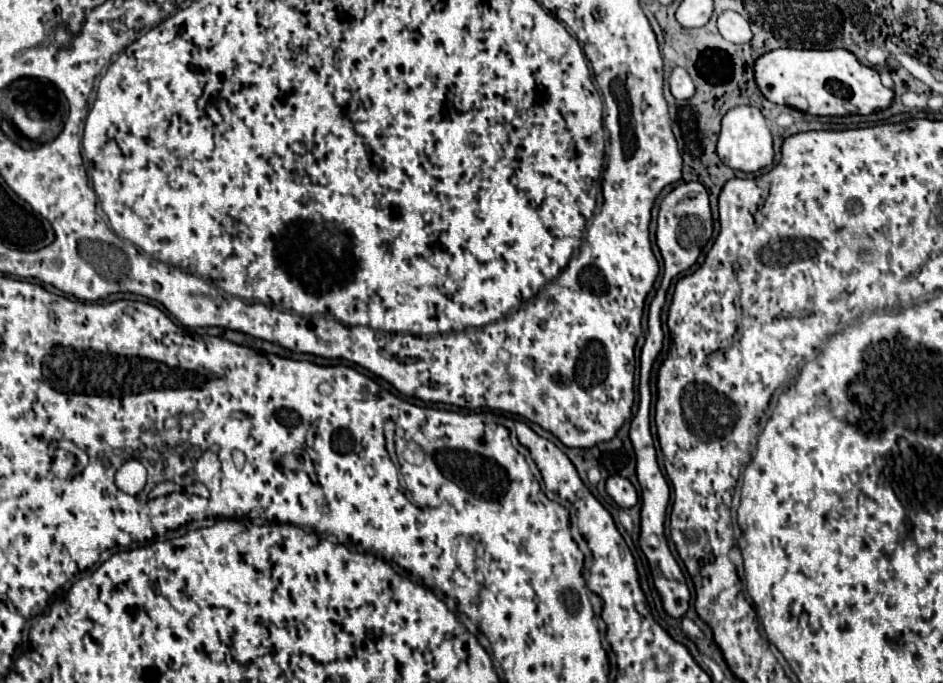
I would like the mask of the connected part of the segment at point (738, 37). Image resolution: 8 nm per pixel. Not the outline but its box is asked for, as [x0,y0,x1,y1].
[716,10,752,44]

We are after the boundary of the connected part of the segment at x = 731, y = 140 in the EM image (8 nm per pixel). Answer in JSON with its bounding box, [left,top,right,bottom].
[718,106,774,172]

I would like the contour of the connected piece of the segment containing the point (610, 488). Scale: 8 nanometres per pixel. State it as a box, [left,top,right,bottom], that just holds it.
[606,476,638,508]

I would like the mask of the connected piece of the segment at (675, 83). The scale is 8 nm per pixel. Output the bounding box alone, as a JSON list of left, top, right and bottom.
[670,68,694,100]

